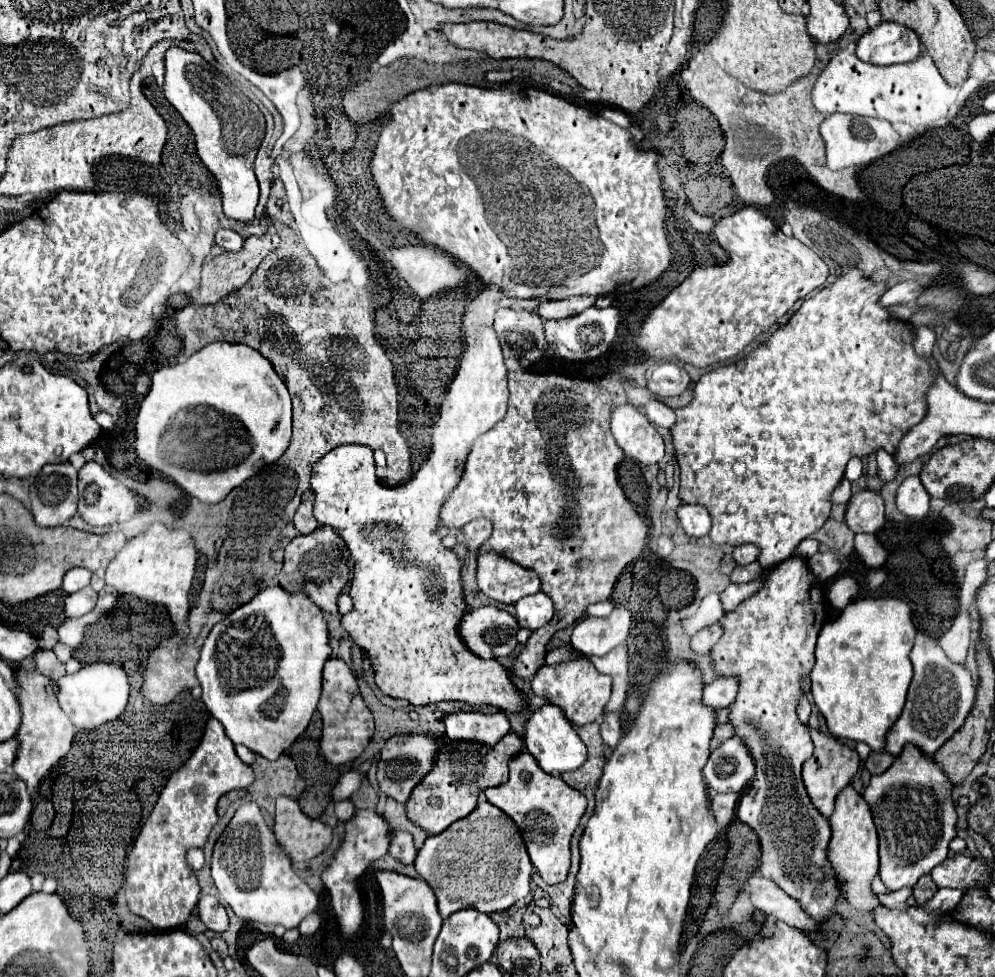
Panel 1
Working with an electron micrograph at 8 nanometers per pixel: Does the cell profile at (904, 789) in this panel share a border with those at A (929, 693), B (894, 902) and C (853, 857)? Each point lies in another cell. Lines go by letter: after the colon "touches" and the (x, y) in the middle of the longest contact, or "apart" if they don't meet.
A: touches (917, 749)
B: touches (901, 888)
C: touches (876, 830)

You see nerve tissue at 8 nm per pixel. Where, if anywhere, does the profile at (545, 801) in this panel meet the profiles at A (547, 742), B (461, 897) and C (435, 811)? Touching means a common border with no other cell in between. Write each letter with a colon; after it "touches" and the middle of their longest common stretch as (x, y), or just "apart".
A: touches (539, 765)
B: touches (518, 830)
C: touches (508, 774)

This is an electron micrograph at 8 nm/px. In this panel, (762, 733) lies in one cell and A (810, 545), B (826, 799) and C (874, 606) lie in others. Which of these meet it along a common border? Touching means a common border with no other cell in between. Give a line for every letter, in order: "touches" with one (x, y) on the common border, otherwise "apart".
A: touches (800, 558)
B: touches (803, 780)
C: touches (814, 657)

